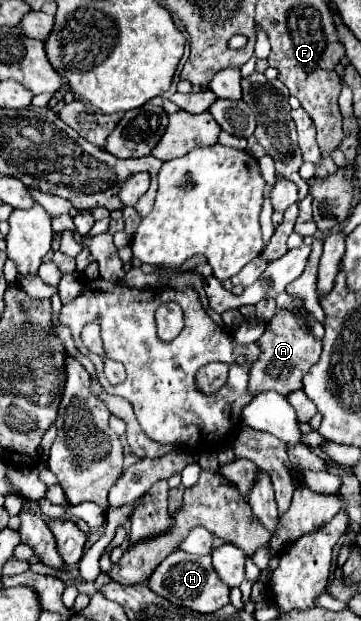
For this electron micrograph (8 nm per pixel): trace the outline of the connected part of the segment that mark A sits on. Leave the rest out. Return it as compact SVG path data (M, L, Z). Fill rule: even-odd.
M276 310L274 318L266 322L266 330L256 344L260 346L260 356L250 368L248 382L252 394L260 394L264 390L278 390L282 396L286 396L292 390L300 390L302 376L310 370L312 364L316 364L322 352L322 342L314 338L306 324L288 310Z

